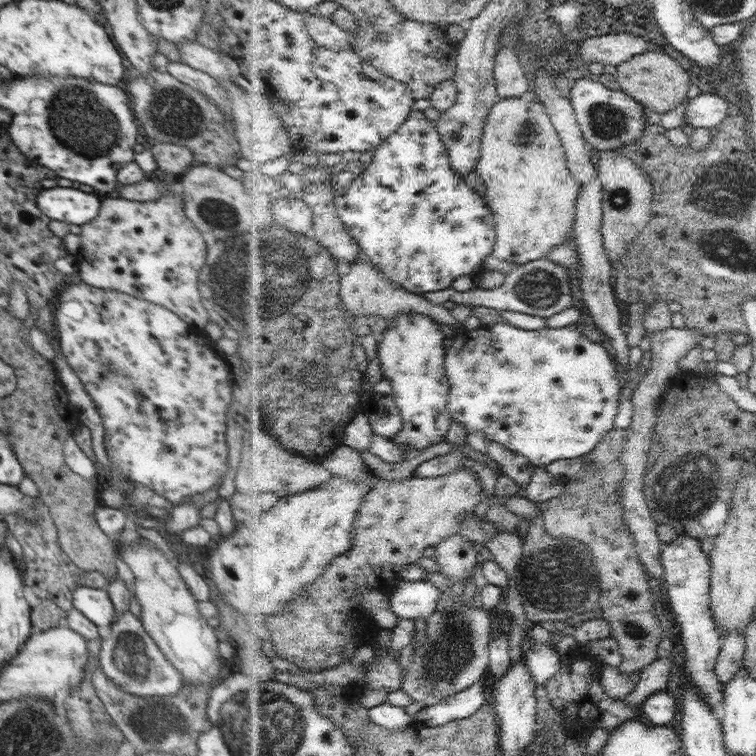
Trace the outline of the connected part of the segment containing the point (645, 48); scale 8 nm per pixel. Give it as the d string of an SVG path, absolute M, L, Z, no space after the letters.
M624 32L622 34L610 34L602 37L593 37L582 44L580 54L583 59L591 62L601 62L602 64L612 64L617 68L635 56L644 55L654 49L644 36Z

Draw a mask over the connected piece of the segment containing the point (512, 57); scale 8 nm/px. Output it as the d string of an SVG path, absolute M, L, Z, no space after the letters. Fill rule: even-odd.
M507 42L506 46L500 50L495 73L499 93L503 98L518 98L531 89L524 64L520 62L520 56L516 54L512 42ZM510 44L512 44L512 48L510 48Z

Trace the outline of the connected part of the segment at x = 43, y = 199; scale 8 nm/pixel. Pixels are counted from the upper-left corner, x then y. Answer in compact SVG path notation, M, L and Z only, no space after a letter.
M44 188L37 196L38 208L51 220L68 224L89 223L98 216L100 198L76 188Z

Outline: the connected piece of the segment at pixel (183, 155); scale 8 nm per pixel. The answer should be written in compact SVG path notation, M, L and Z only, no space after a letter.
M156 144L152 146L152 154L158 170L174 179L195 164L192 151L179 144Z

